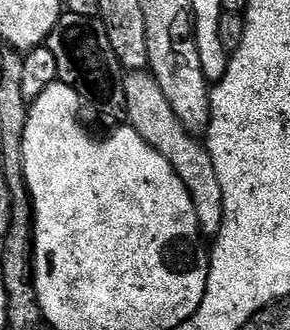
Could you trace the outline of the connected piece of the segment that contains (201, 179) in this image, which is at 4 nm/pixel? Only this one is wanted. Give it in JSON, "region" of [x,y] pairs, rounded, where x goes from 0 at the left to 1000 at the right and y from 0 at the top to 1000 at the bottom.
{"region":[[[441,221],[424,242],[424,276],[438,306],[434,367],[479,403],[486,424],[500,424],[541,461],[555,461],[555,473],[569,473],[569,485],[583,485],[583,497],[597,497],[597,521],[610,521],[610,533],[624,533],[624,558],[638,558],[638,570],[652,570],[652,594],[666,594],[666,618],[679,630],[686,694],[714,715],[752,712],[776,655],[776,594],[762,594],[762,545],[748,545],[748,509],[734,509],[734,485],[721,473],[710,439],[676,409],[655,406],[638,388],[638,376],[624,376],[624,364],[610,364],[597,327],[583,327],[583,303],[569,303],[569,279],[555,279],[541,242],[524,236],[517,221]]]}

